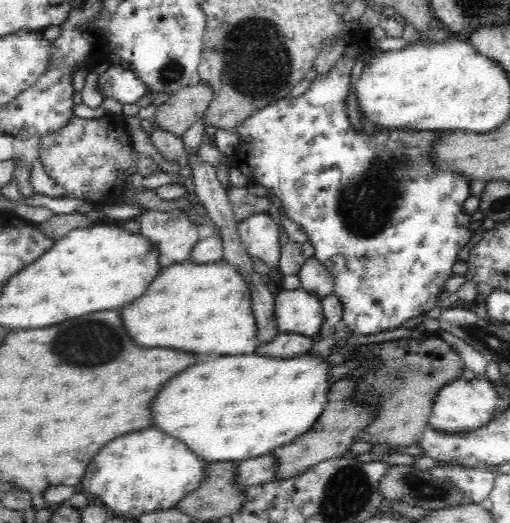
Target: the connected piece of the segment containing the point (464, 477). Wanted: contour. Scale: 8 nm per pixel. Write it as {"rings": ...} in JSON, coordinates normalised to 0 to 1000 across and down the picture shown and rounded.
{"rings":[[[859,885],[837,899],[857,918],[884,922],[900,931],[912,948],[935,964],[959,948],[969,927],[969,906],[945,891],[933,897],[910,897],[888,887]]]}

